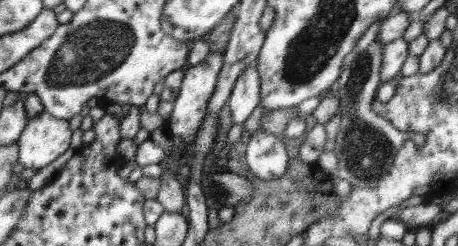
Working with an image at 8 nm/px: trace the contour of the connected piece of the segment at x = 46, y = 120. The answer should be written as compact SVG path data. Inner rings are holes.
M43 112L28 118L18 139L18 163L27 169L40 170L53 163L69 149L71 127L67 120Z

